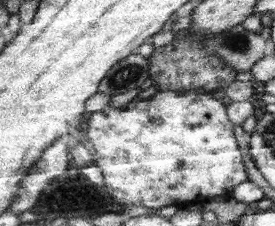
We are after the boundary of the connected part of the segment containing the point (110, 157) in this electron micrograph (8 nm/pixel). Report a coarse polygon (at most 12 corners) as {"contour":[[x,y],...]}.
{"contour":[[159,91],[89,114],[111,199],[161,209],[249,181],[225,103]]}

